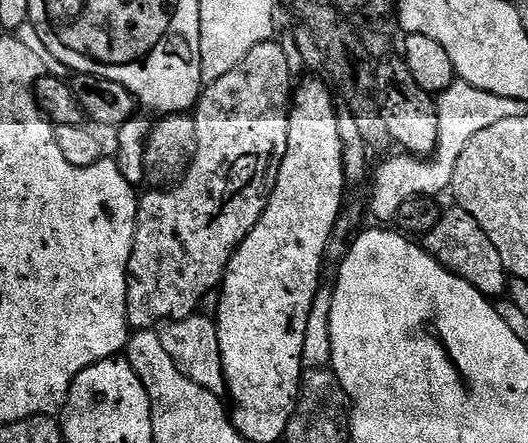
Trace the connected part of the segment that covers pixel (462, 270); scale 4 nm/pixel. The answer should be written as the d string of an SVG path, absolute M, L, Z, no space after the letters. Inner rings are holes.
M454 206L452 210L443 211L441 218L432 226L432 230L424 238L426 253L440 266L444 266L461 280L467 280L476 290L480 290L487 298L502 298L508 292L508 273L504 266L504 258L492 246L492 238L480 230L480 222L472 218L463 208Z

